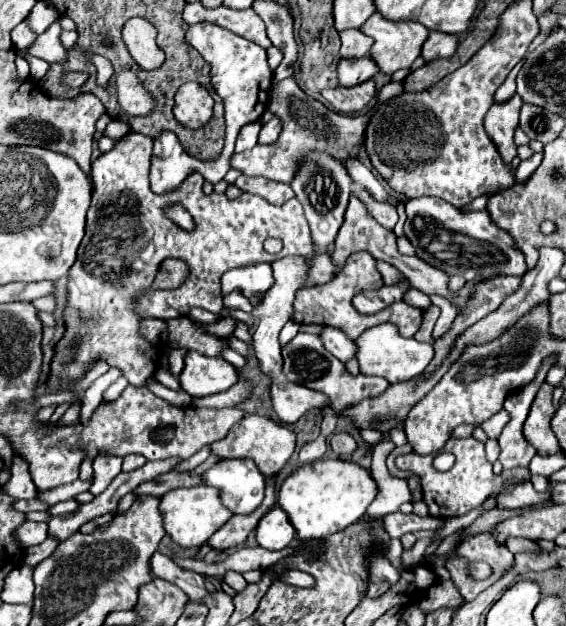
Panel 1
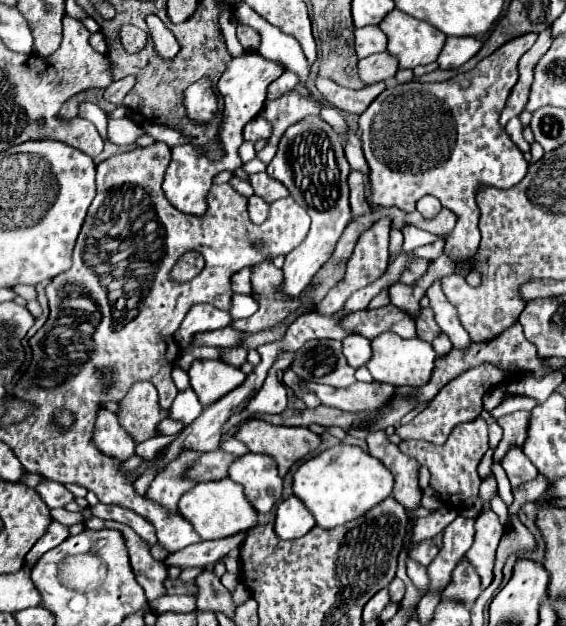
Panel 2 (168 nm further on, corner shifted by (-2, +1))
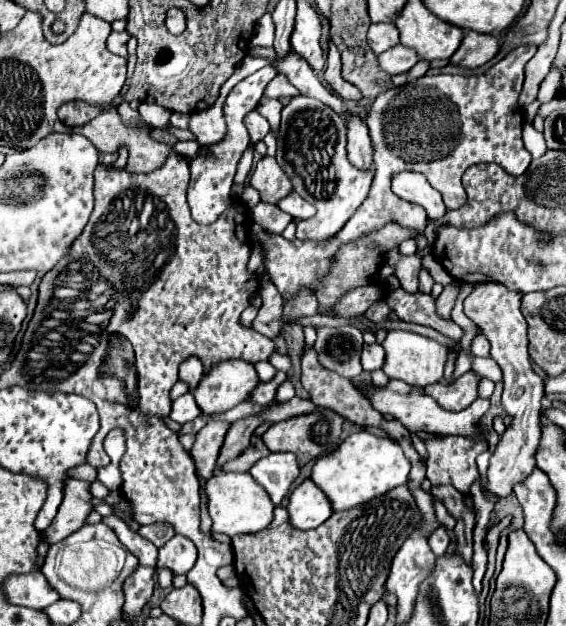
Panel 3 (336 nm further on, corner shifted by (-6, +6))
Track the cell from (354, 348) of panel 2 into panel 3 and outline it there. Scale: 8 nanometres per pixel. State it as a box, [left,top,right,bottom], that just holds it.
[362,343,386,371]

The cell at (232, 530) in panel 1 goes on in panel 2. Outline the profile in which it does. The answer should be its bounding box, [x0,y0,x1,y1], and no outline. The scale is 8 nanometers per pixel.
[166,532,248,568]

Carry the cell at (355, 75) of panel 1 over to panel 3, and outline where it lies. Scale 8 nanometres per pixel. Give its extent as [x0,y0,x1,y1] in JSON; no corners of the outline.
[378,45,420,75]

